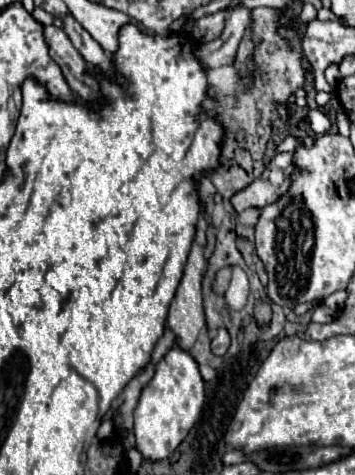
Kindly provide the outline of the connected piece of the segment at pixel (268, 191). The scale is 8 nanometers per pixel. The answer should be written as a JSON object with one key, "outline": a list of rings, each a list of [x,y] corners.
{"outline":[[[279,153],[275,155],[265,171],[249,183],[245,189],[237,191],[231,197],[231,205],[237,209],[237,213],[251,209],[251,207],[265,207],[273,201],[277,201],[291,183],[293,173],[293,153]]]}

